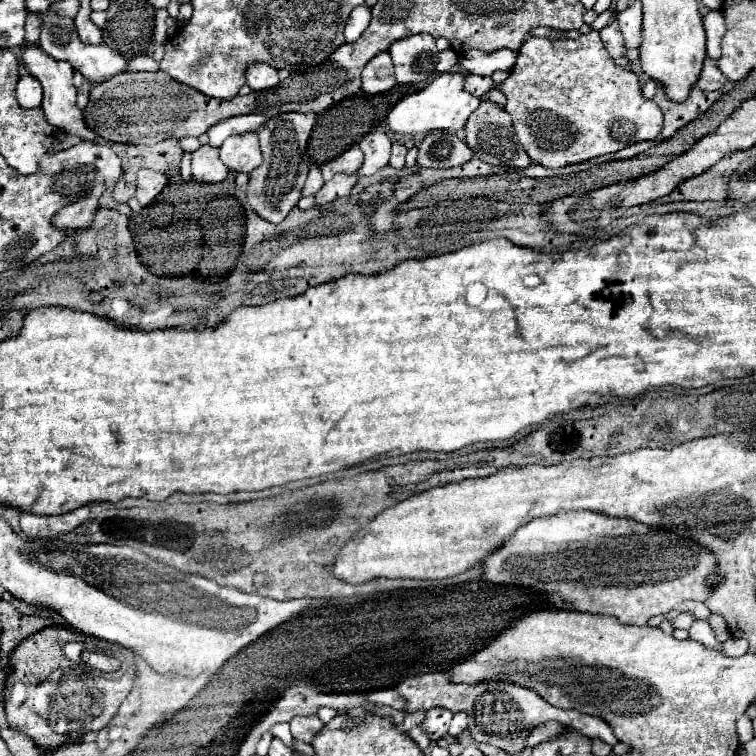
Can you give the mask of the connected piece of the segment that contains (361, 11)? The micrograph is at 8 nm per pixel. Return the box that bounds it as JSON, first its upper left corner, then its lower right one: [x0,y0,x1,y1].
[344,4,372,42]

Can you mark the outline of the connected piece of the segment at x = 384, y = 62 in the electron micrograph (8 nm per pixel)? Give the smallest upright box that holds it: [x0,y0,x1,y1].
[362,52,396,94]

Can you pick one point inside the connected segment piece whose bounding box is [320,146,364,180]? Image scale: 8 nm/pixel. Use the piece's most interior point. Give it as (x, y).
(349, 162)

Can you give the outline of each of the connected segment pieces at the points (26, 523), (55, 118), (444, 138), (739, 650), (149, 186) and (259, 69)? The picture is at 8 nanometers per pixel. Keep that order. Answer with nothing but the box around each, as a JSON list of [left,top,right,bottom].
[[20,506,90,538],[20,44,96,142],[418,130,472,168],[718,638,748,656],[136,168,166,206],[246,64,280,90]]

